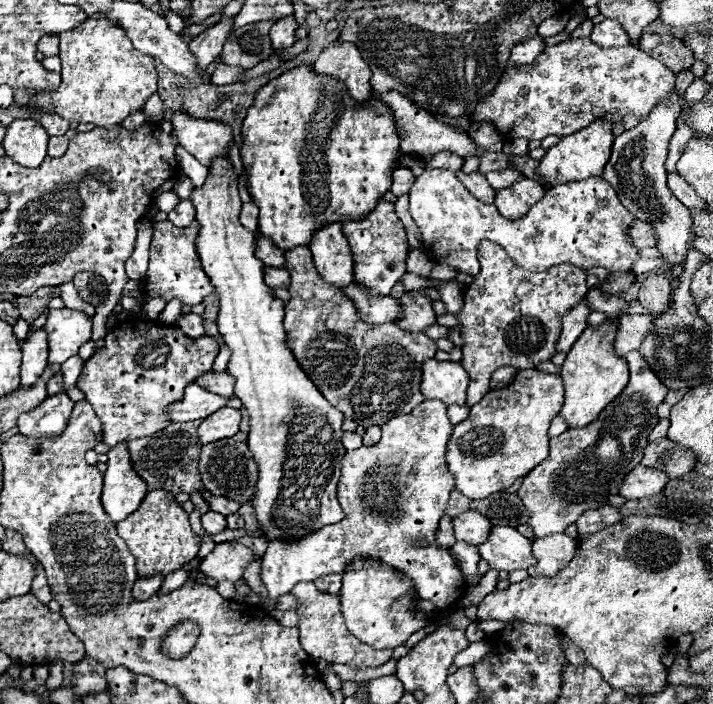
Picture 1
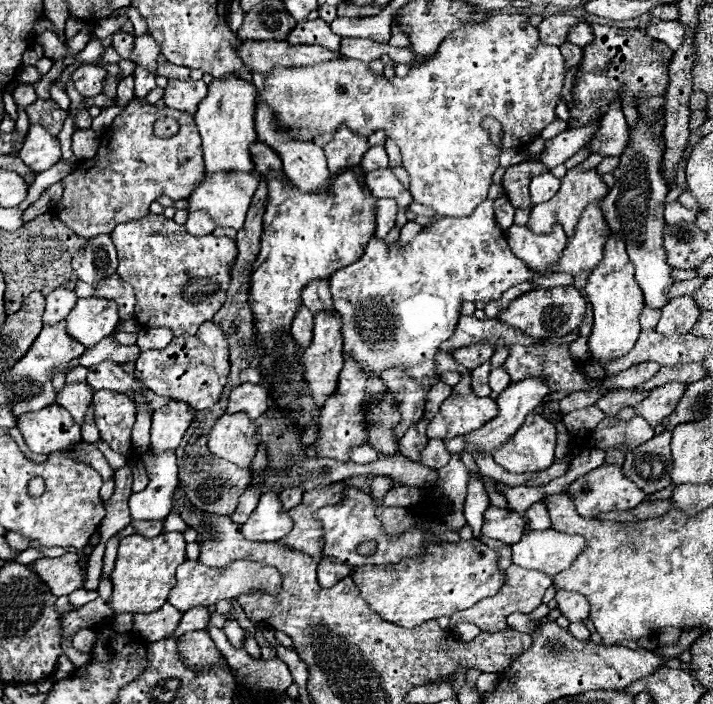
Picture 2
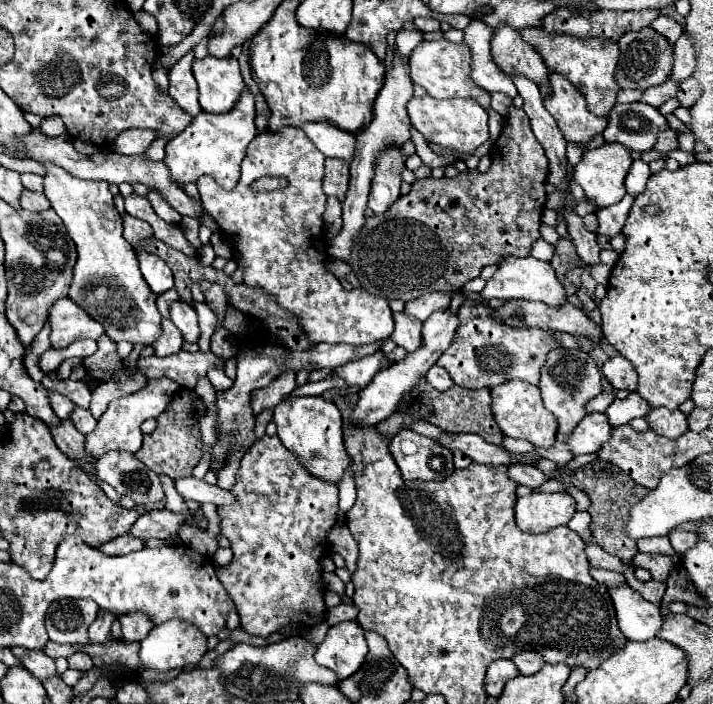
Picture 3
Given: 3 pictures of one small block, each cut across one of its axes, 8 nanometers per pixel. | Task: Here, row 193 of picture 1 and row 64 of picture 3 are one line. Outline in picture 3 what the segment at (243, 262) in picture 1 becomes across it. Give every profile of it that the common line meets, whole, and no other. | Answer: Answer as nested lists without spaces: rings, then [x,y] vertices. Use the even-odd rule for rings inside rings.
[[[232,56],[194,60],[192,72],[198,82],[200,106],[204,112],[222,114],[232,110],[246,88],[238,70],[238,60]]]

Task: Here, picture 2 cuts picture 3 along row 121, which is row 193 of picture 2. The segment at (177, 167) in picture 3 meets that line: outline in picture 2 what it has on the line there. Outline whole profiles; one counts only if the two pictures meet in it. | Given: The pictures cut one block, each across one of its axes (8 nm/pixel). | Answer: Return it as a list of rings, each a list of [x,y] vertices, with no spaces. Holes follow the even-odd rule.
[[[238,174],[238,176],[204,176],[204,182],[198,184],[196,192],[190,196],[190,206],[188,212],[194,210],[206,210],[216,226],[224,228],[242,228],[246,210],[252,202],[252,196],[258,188],[258,176],[254,174]]]

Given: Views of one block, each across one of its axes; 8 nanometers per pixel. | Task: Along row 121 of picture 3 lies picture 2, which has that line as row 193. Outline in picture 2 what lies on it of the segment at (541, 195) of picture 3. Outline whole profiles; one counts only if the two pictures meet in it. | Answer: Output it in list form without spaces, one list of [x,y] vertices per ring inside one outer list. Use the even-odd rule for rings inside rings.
[[[522,162],[522,164],[514,164],[514,166],[506,168],[506,172],[502,176],[502,186],[504,186],[504,194],[510,198],[512,206],[526,208],[526,210],[532,208],[528,180],[532,176],[540,176],[544,172],[548,172],[548,168],[542,162]]]

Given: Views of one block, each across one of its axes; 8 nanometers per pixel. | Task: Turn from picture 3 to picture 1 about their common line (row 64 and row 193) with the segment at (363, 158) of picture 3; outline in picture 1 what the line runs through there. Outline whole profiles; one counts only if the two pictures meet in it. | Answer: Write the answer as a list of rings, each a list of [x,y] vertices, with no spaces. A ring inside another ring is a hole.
[[[396,168],[392,174],[392,194],[404,196],[410,192],[410,186],[414,184],[414,174],[408,168]]]

